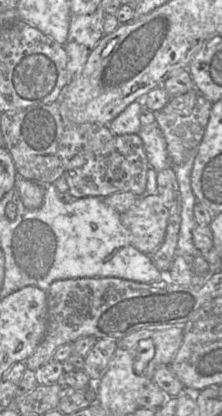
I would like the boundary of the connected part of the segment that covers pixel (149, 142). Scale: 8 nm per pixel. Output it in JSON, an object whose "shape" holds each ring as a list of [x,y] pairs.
{"shape":[[[157,122],[141,126],[137,134],[142,139],[151,168],[158,173],[171,165],[167,152],[166,139]]]}

